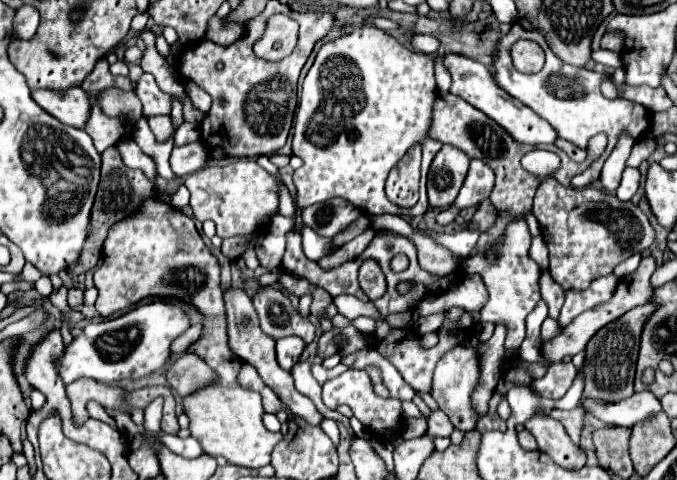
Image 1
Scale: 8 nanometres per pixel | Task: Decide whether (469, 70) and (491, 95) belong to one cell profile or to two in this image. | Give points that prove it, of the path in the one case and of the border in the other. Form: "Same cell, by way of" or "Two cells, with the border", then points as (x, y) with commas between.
Same cell, by way of (481, 72)

